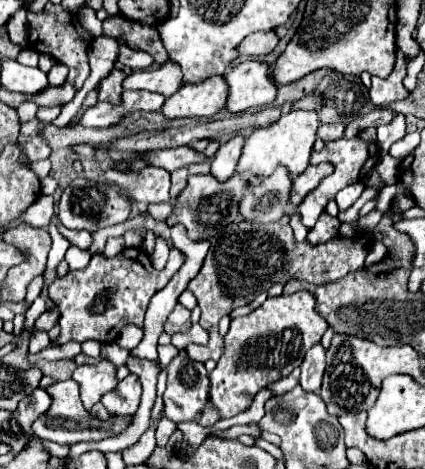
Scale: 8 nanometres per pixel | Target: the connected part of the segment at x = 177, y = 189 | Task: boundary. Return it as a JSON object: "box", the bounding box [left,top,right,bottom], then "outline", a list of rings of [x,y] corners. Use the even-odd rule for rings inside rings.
{"box":[171,169,188,200],"outline":[[[180,169],[180,171],[174,171],[171,173],[171,199],[174,200],[180,194],[182,189],[184,189],[184,185],[186,185],[186,179],[188,179],[188,169]]]}

